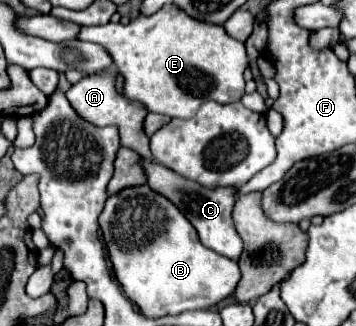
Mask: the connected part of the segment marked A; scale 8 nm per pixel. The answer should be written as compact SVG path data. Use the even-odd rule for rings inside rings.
M109 67L109 69L101 71L101 73L87 75L79 83L71 85L71 89L67 91L67 99L71 101L73 109L83 119L87 119L89 123L99 125L99 127L117 125L123 147L129 147L129 149L137 151L143 159L155 161L153 155L151 155L151 151L149 151L149 137L145 135L145 129L143 129L143 121L145 121L145 117L147 117L149 111L145 109L145 105L141 105L141 101L131 101L131 99L123 97L121 93L117 93L115 79L117 79L117 69L115 67Z

